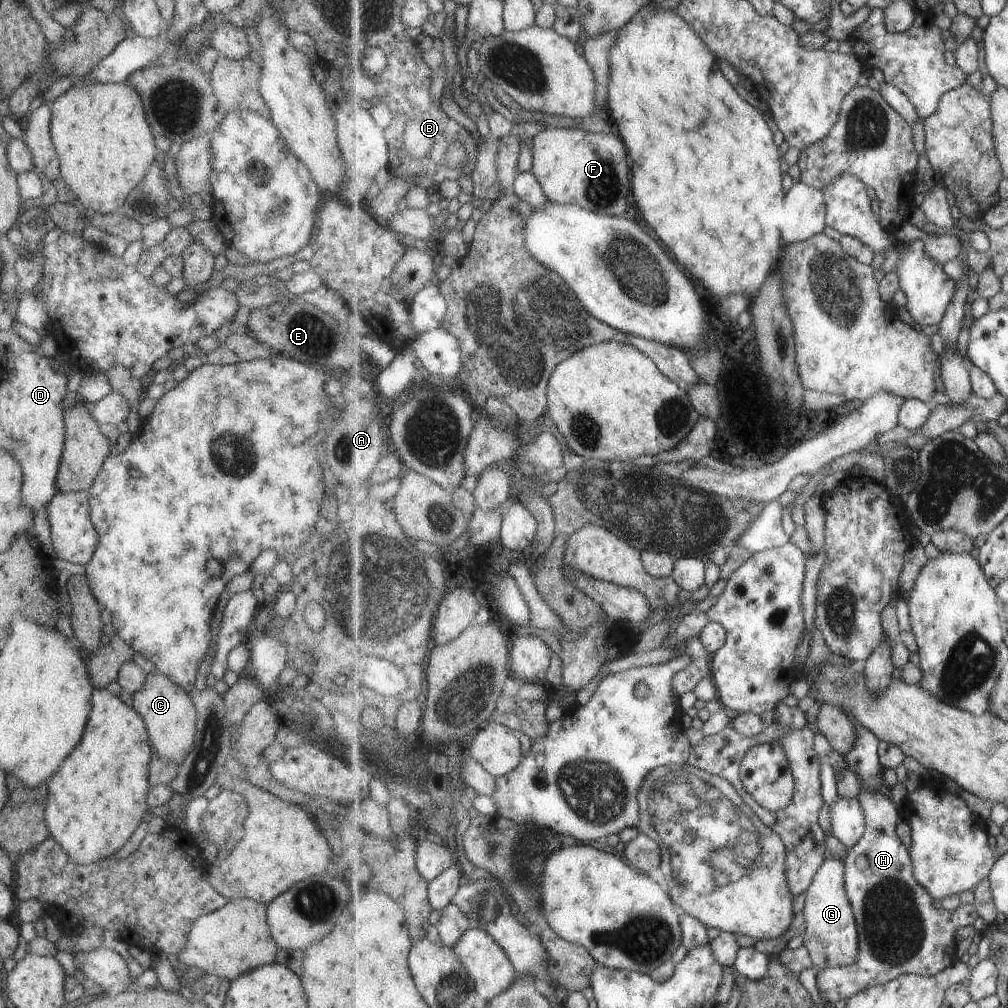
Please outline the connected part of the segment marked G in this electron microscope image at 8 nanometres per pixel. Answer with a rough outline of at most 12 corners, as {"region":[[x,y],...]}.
{"region":[[827,854],[806,890],[803,944],[818,969],[858,962],[846,863]]}

